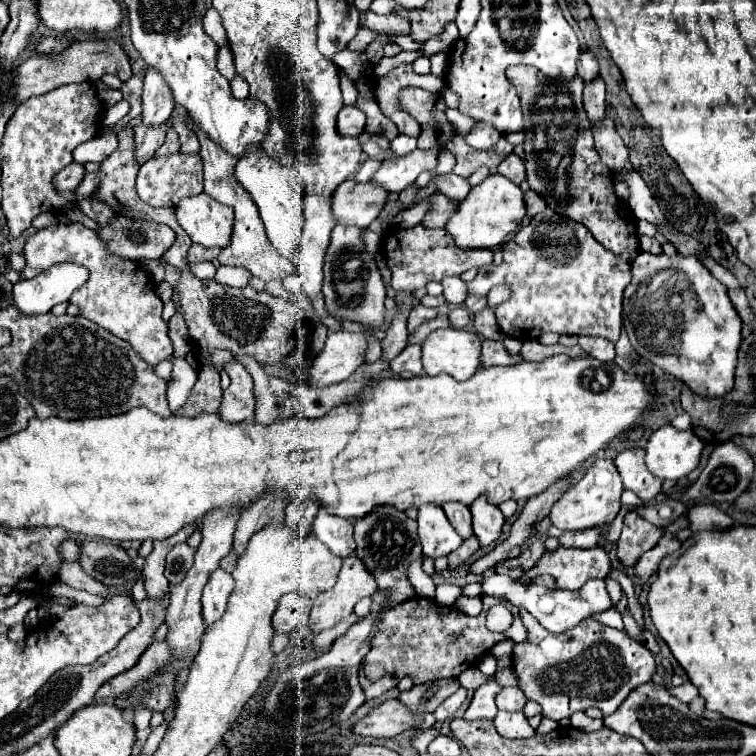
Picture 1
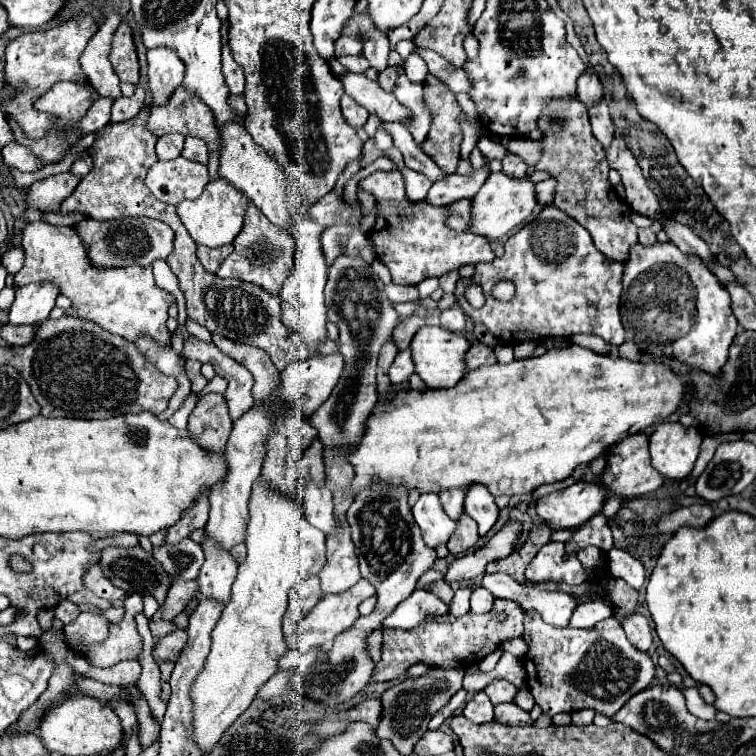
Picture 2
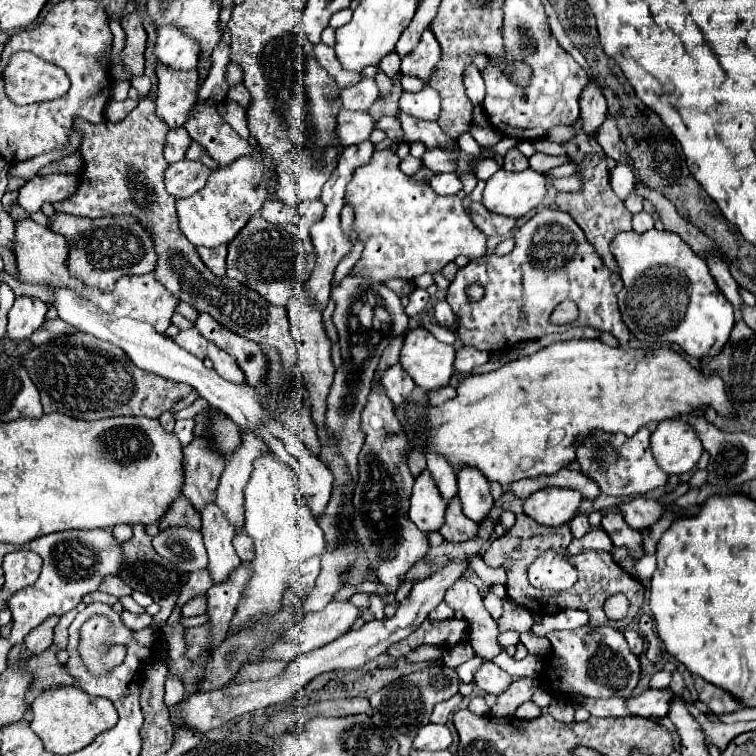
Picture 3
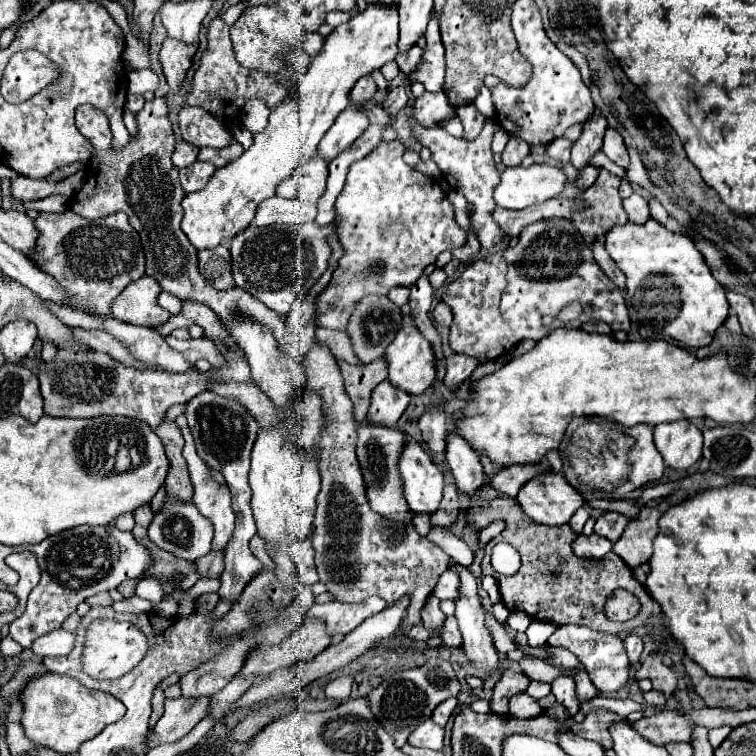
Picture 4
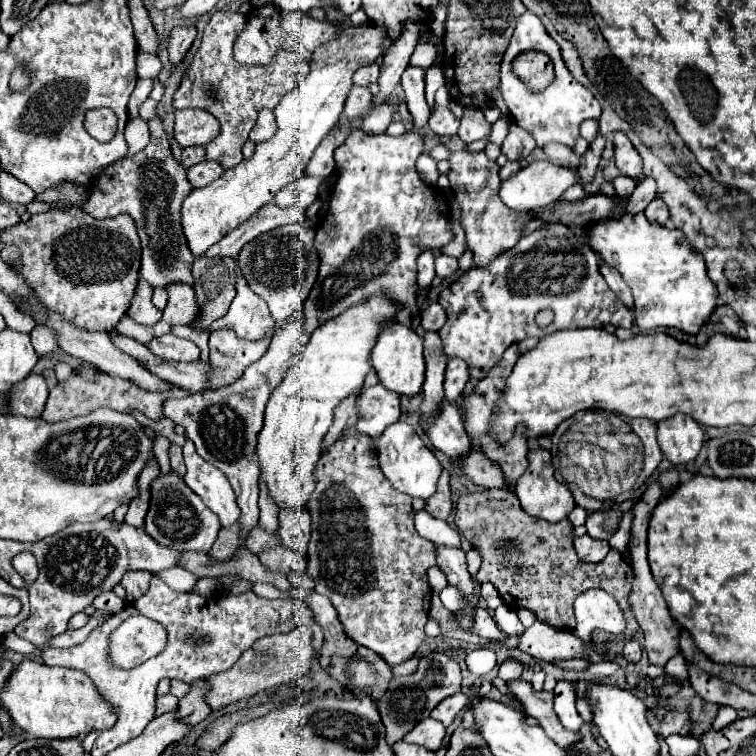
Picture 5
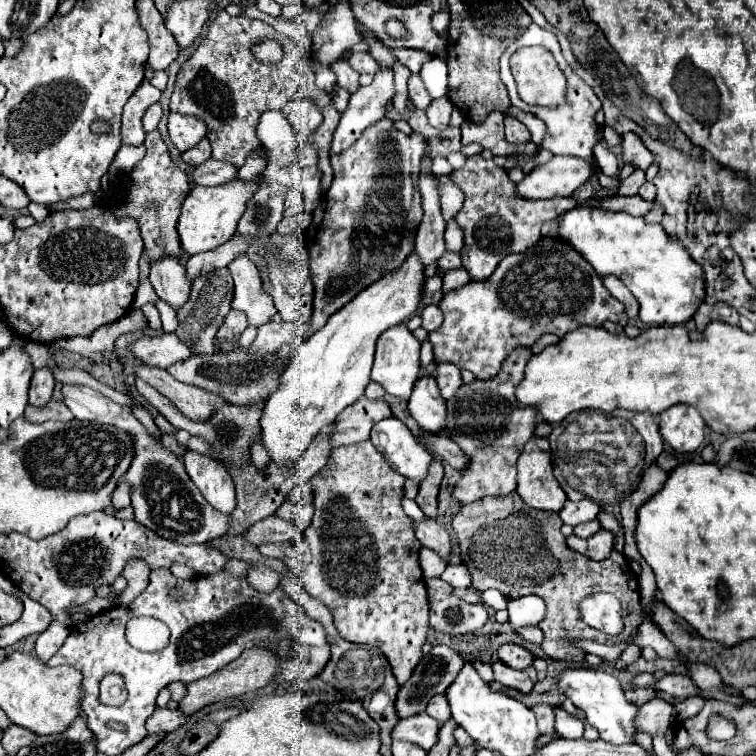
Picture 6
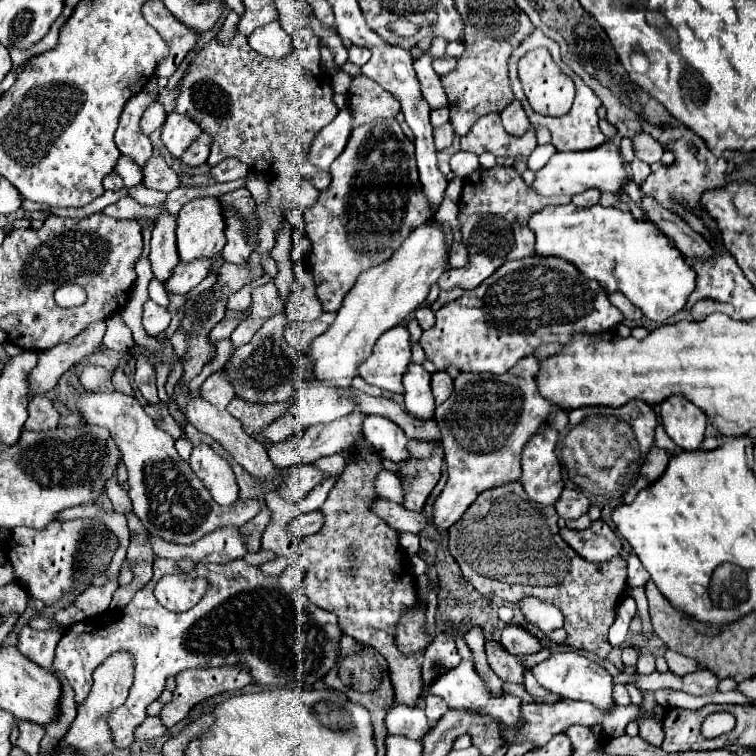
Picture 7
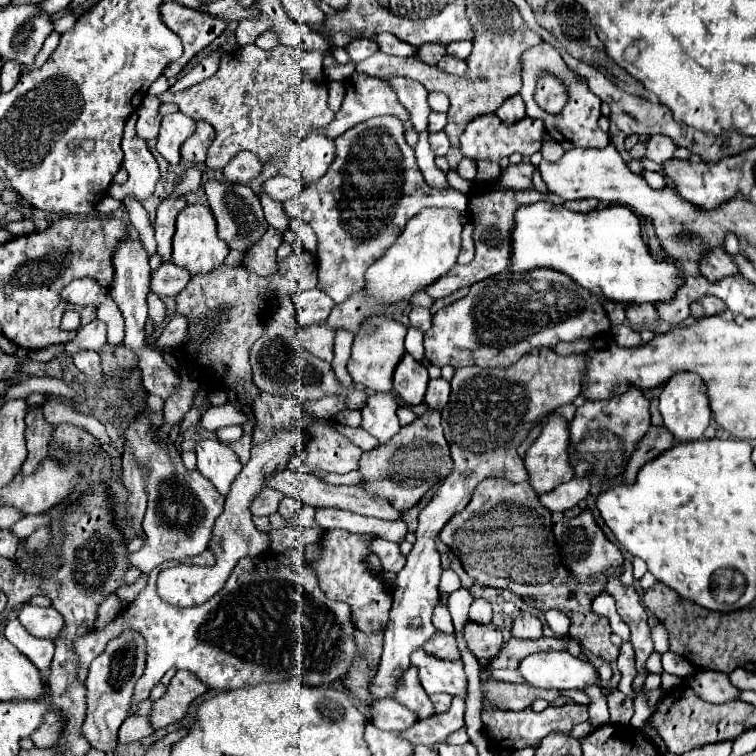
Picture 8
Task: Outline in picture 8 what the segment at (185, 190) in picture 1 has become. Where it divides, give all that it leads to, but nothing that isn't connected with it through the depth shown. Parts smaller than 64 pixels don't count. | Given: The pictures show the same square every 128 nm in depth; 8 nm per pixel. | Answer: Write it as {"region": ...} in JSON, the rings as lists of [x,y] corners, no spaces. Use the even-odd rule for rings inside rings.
{"region":[[[238,152],[222,168],[222,174],[228,182],[240,182],[240,184],[248,184],[260,172],[262,172],[262,162],[252,152]]]}

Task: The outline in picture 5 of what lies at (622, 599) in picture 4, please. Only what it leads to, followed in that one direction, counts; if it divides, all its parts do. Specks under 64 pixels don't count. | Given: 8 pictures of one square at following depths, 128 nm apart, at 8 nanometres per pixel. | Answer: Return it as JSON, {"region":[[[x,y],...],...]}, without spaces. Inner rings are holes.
{"region":[[[652,482],[648,484],[648,490],[644,492],[644,496],[634,504],[634,520],[632,520],[632,532],[630,532],[630,556],[632,556],[632,568],[634,568],[634,584],[632,584],[632,592],[628,596],[628,604],[640,624],[640,628],[644,630],[644,636],[646,636],[646,642],[644,642],[644,648],[648,652],[648,662],[650,664],[656,664],[656,666],[664,666],[672,656],[678,654],[678,636],[680,636],[680,630],[676,626],[676,622],[672,620],[668,608],[666,608],[666,602],[664,602],[664,596],[660,592],[660,588],[654,584],[654,578],[652,578],[652,572],[650,572],[650,566],[648,566],[648,558],[646,558],[646,542],[648,542],[648,522],[650,522],[650,516],[652,516],[652,510],[656,508],[656,504],[660,502],[660,496],[662,496],[662,490],[660,490],[660,484],[658,482]]]}

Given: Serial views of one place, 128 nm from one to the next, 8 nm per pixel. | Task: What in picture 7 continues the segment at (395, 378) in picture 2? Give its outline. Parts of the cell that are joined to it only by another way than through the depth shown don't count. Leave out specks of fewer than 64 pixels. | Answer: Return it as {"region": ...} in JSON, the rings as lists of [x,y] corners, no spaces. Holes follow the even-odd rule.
{"region":[[[354,410],[350,412],[348,416],[342,416],[340,420],[334,420],[334,422],[328,422],[328,424],[318,424],[318,426],[312,426],[308,428],[302,436],[294,438],[294,440],[286,440],[282,444],[270,444],[266,450],[268,450],[268,456],[270,460],[274,462],[276,468],[288,468],[288,466],[294,466],[294,464],[300,464],[300,462],[316,462],[318,458],[324,458],[324,456],[332,456],[332,454],[340,454],[344,450],[348,450],[352,444],[356,444],[356,440],[360,440],[364,434],[362,434],[362,422],[364,422],[364,412],[360,410]]]}

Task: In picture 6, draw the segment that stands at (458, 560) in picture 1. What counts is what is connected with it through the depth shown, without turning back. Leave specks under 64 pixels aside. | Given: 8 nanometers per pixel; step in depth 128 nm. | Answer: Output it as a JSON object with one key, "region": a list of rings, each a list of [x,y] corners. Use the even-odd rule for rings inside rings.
{"region":[[[434,460],[430,464],[428,476],[422,482],[422,486],[418,490],[418,496],[416,496],[416,504],[430,518],[436,518],[438,516],[438,490],[440,490],[442,478],[444,478],[444,468],[442,468],[442,464],[438,460]]]}

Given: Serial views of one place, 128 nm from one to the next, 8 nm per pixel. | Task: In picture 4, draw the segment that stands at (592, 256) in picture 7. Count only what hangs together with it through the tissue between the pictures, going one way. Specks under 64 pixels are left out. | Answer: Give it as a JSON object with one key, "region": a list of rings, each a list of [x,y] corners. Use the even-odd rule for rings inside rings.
{"region":[[[648,220],[642,226],[628,222],[608,232],[606,250],[626,276],[626,306],[632,324],[636,324],[638,328],[650,328],[660,336],[668,336],[696,350],[712,342],[714,332],[728,318],[726,288],[712,276],[696,244],[684,232],[670,232],[656,220]]]}

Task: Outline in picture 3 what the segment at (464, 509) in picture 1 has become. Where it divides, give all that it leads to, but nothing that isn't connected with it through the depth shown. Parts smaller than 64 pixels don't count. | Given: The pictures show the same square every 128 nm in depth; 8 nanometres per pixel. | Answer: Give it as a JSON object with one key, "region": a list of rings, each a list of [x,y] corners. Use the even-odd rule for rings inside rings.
{"region":[[[426,456],[428,460],[428,472],[434,478],[444,502],[450,502],[452,498],[458,496],[458,482],[456,482],[456,472],[452,470],[452,466],[442,458],[442,456]]]}

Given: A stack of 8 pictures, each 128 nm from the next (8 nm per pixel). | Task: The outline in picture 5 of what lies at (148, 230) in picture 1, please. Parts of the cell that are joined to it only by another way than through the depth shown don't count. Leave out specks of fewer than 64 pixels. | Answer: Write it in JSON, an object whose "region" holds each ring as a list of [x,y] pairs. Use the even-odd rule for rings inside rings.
{"region":[[[76,206],[70,210],[48,210],[32,216],[28,222],[20,222],[14,228],[4,230],[2,242],[20,248],[20,264],[14,268],[14,272],[24,276],[50,312],[62,314],[78,328],[100,332],[110,332],[112,326],[126,314],[140,270],[140,238],[136,234],[134,220],[128,214],[96,220],[80,212]]]}

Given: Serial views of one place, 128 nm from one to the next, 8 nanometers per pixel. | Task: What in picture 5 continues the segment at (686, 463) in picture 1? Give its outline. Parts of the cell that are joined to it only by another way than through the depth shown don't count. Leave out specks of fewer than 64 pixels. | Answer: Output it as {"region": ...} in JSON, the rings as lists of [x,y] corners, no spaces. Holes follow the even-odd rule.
{"region":[[[686,414],[658,422],[658,444],[662,454],[674,464],[686,464],[694,460],[704,446],[702,426]]]}

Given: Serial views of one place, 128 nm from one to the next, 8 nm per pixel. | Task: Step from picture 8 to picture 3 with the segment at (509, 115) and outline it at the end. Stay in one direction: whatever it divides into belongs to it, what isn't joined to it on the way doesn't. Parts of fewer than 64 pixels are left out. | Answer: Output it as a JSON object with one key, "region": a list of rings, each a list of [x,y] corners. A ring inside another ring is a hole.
{"region":[[[510,148],[504,156],[504,170],[516,172],[516,170],[524,170],[524,168],[528,168],[528,158],[518,148]]]}

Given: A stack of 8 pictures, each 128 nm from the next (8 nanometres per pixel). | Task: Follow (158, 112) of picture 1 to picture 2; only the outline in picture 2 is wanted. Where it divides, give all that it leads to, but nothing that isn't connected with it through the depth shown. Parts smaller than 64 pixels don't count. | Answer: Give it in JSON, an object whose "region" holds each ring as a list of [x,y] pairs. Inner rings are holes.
{"region":[[[170,48],[148,50],[148,86],[152,92],[152,106],[164,106],[166,100],[170,98],[170,94],[182,82],[182,78],[184,78],[184,64],[176,56],[176,52],[172,52]]]}

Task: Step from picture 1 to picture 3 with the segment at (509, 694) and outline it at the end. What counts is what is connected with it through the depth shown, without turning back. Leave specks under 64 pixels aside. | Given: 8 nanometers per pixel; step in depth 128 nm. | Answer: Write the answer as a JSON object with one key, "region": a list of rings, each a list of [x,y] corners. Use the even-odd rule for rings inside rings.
{"region":[[[490,660],[486,664],[482,664],[482,668],[476,672],[474,676],[474,684],[492,696],[500,696],[500,692],[508,690],[508,684],[512,684],[512,676],[502,672],[496,664],[492,664]]]}

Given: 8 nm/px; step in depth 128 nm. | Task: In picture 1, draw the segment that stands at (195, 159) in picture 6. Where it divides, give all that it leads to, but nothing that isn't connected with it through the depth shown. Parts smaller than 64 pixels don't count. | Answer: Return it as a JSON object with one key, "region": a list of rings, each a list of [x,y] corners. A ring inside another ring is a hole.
{"region":[[[170,128],[168,132],[166,132],[166,140],[164,140],[164,144],[158,148],[158,152],[156,152],[156,156],[166,156],[166,154],[174,154],[174,152],[178,152],[180,150],[180,142],[178,142],[178,134],[174,132],[174,128]]]}

